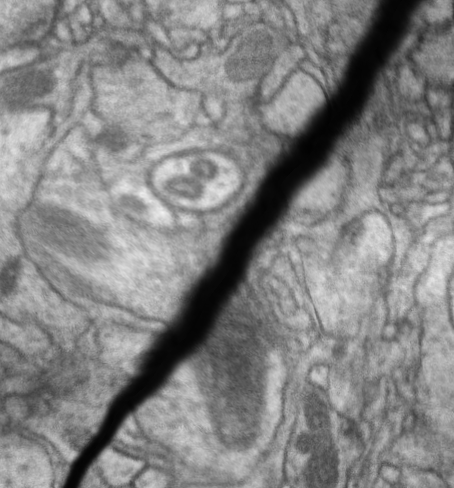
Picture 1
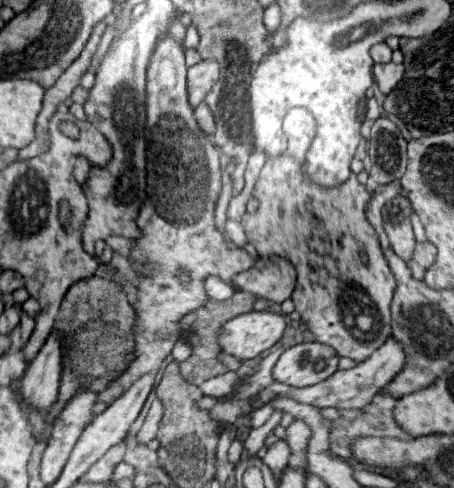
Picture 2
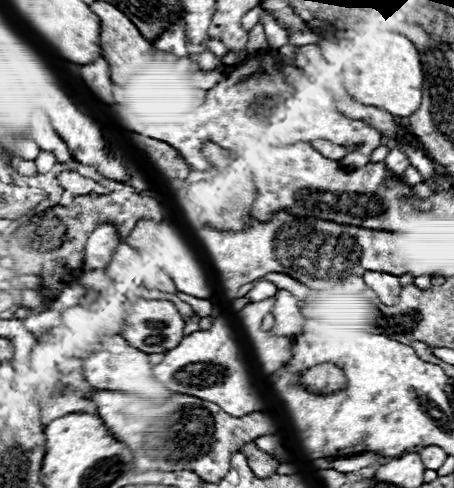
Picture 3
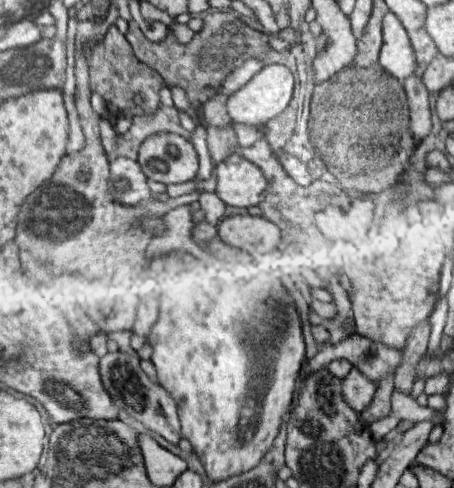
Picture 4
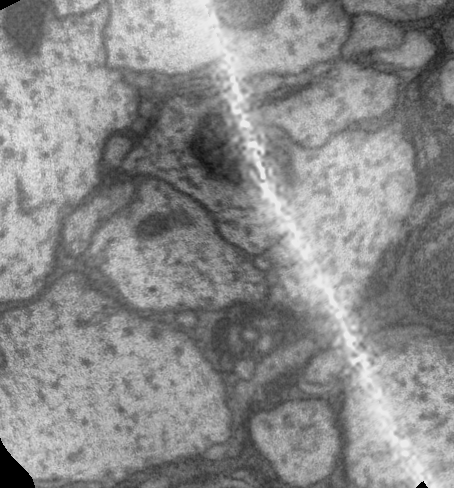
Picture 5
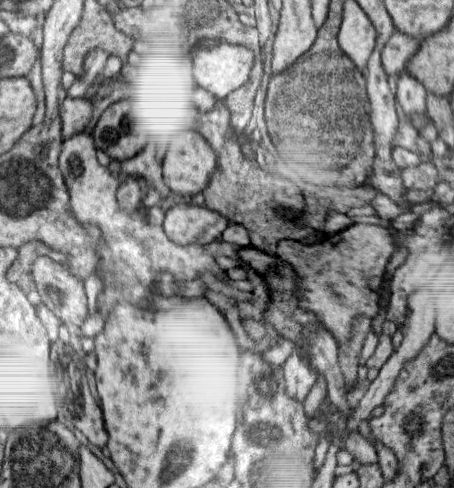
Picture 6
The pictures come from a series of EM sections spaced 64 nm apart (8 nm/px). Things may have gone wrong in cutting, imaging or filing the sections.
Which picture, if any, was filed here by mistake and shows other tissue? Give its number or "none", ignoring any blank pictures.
5

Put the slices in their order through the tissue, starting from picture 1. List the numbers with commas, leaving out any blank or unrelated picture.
1, 4, 6, 3, 2

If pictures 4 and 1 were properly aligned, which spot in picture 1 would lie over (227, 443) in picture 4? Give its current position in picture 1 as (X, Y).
(202, 447)

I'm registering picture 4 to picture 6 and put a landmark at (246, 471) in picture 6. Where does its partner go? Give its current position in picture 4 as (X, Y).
(295, 458)

